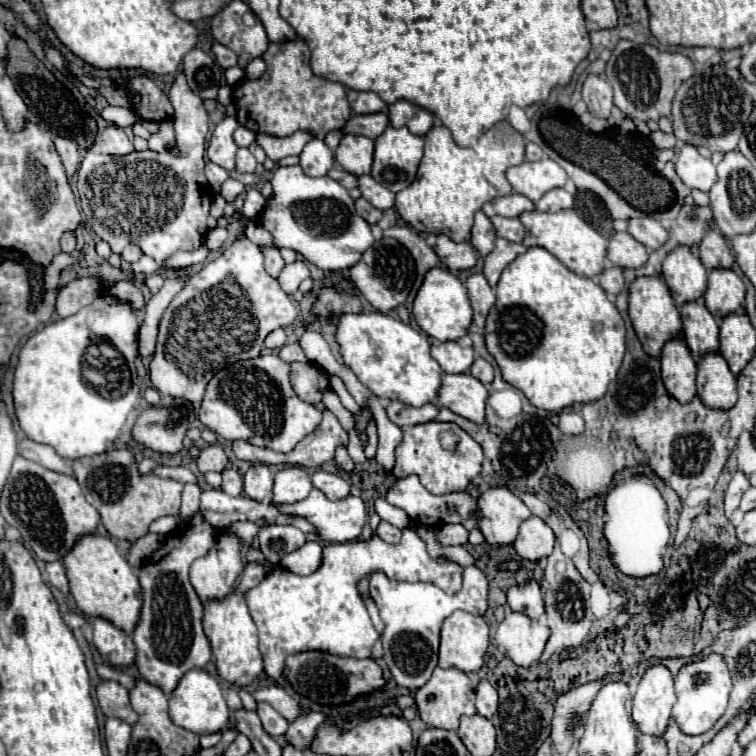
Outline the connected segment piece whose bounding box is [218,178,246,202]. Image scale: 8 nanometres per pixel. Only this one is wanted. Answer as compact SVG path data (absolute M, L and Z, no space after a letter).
M228 178L228 180L226 180L226 184L222 184L222 188L220 188L220 192L218 192L218 194L220 194L222 198L228 198L228 202L232 202L232 200L234 200L234 198L238 198L244 190L246 190L246 186L244 186L242 182Z

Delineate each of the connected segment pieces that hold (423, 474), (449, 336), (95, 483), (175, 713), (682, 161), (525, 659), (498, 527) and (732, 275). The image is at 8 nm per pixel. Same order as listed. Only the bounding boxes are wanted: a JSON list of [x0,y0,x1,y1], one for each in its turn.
[[392,422,482,494],[412,268,472,342],[74,450,184,542],[170,670,230,734],[674,144,718,192],[496,612,550,666],[474,486,530,546],[704,268,746,318]]

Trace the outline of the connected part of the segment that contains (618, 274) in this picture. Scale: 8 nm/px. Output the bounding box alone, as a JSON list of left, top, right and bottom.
[598,266,624,296]

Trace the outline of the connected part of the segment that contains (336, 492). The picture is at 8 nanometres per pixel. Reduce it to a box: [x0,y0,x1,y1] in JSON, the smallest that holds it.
[312,470,350,500]

